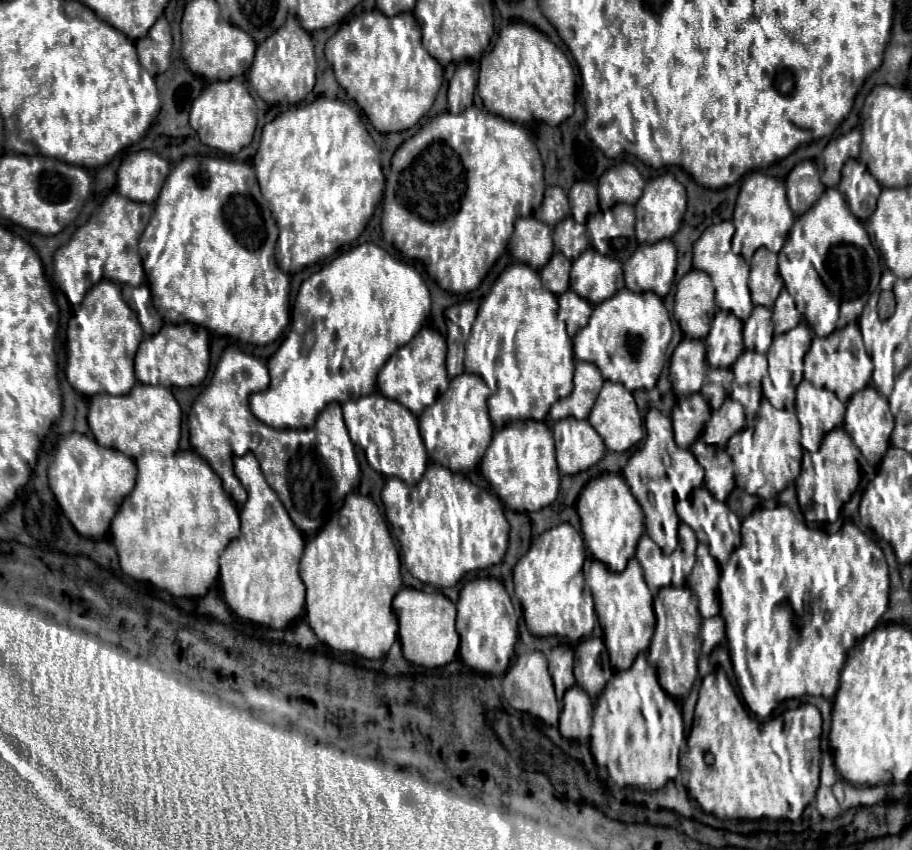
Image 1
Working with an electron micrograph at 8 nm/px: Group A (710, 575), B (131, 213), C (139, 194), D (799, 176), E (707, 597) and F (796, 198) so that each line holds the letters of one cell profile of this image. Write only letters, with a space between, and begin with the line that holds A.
A E
B
C
D F

